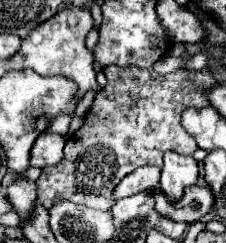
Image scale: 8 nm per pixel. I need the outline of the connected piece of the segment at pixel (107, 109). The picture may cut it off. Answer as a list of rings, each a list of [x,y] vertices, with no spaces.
[[[110,66],[104,70],[108,84],[104,90],[94,98],[92,108],[88,110],[82,128],[68,138],[64,146],[64,158],[56,166],[42,168],[40,178],[36,180],[38,190],[38,202],[44,208],[50,208],[58,200],[70,200],[76,204],[86,204],[96,210],[108,210],[112,208],[112,190],[116,184],[134,172],[140,166],[146,164],[158,164],[162,168],[162,156],[166,150],[176,150],[180,154],[192,156],[198,148],[194,138],[182,128],[180,116],[186,108],[204,108],[208,106],[208,100],[204,96],[196,96],[192,88],[188,88],[188,80],[184,80],[184,72],[176,70],[174,74],[156,74],[154,70],[142,70],[142,68],[116,68]]]

